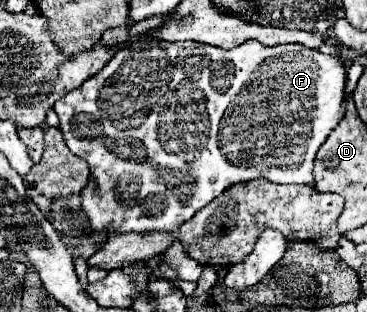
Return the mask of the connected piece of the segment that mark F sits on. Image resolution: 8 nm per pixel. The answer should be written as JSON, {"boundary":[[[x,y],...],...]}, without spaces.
{"boundary":[[[154,36],[140,38],[132,42],[126,48],[120,48],[112,60],[94,76],[90,76],[82,86],[74,88],[66,96],[62,96],[54,110],[60,118],[60,130],[64,134],[66,146],[88,162],[90,176],[86,188],[80,192],[82,200],[82,212],[90,220],[90,230],[94,234],[102,234],[104,240],[96,244],[96,248],[102,248],[110,234],[128,234],[128,232],[176,232],[184,222],[188,222],[196,210],[204,208],[210,200],[220,196],[226,188],[254,180],[254,178],[266,178],[276,184],[308,184],[312,186],[312,162],[320,148],[320,144],[326,140],[326,136],[340,124],[344,118],[344,88],[346,88],[346,66],[338,56],[322,54],[318,50],[310,50],[300,44],[284,44],[284,46],[262,46],[256,40],[246,40],[244,44],[222,50],[198,42],[166,42],[156,40]]]}

